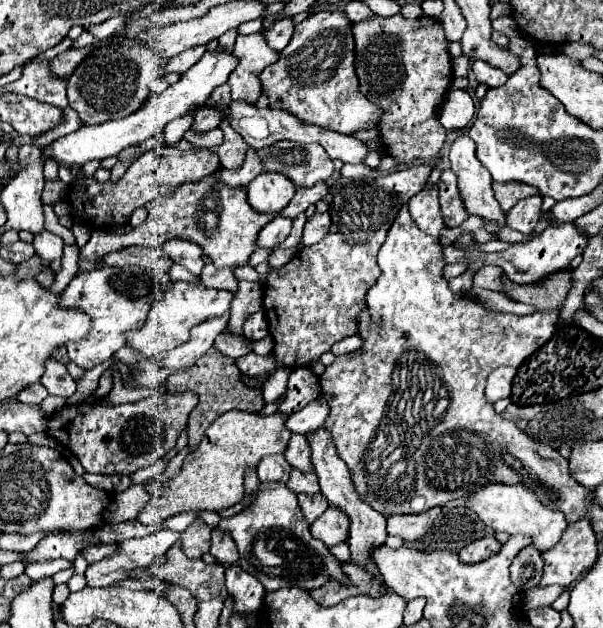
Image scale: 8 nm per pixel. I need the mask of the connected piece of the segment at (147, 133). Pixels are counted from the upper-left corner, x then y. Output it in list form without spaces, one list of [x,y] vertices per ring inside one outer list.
[[[219,46],[217,50],[207,50],[197,64],[193,64],[187,72],[181,74],[179,82],[175,82],[173,86],[169,86],[161,94],[151,94],[143,102],[143,106],[139,110],[135,110],[133,114],[129,114],[125,118],[119,118],[119,120],[107,120],[103,124],[83,126],[77,132],[61,136],[55,142],[51,142],[49,146],[41,148],[43,164],[47,160],[55,160],[57,166],[61,166],[61,168],[83,166],[83,164],[87,164],[91,160],[103,160],[103,158],[109,158],[109,156],[117,156],[123,148],[133,146],[133,144],[141,144],[141,142],[149,140],[151,136],[163,132],[165,126],[171,120],[187,114],[191,108],[203,106],[209,100],[211,92],[217,86],[221,86],[221,84],[227,82],[229,74],[235,70],[237,64],[239,64],[239,58],[233,52],[227,52],[223,46]]]

